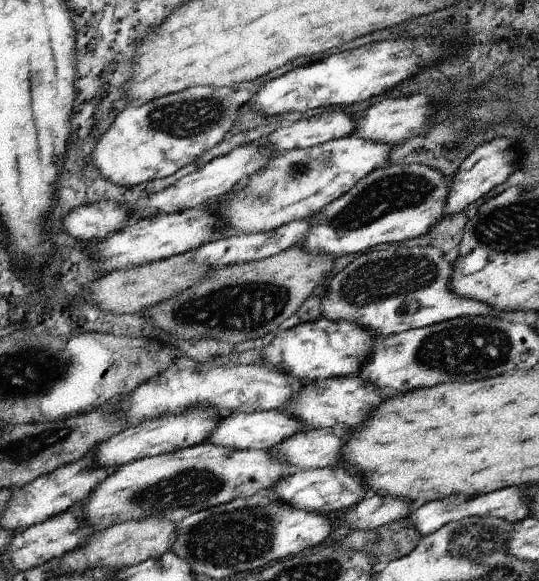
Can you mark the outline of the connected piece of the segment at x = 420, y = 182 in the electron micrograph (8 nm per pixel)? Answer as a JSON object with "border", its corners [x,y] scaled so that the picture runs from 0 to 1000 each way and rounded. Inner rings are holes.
{"border":[[[766,281],[761,284],[718,284],[690,293],[681,303],[668,306],[644,332],[625,339],[590,363],[579,389],[568,408],[551,422],[560,429],[583,435],[607,435],[629,442],[633,439],[659,434],[683,432],[685,427],[711,420],[712,417],[740,420],[759,410],[774,410],[787,404],[824,372],[824,358],[831,353],[831,317],[833,310],[814,294],[790,284]]]}

